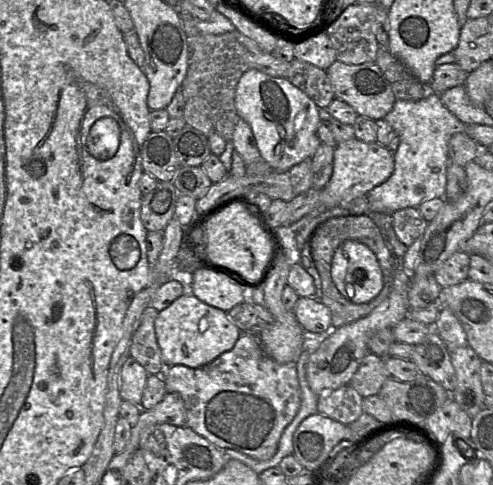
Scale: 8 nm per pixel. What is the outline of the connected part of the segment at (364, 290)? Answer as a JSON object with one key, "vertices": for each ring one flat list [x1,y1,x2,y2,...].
{"vertices":[[347,240,336,249,331,276,339,292,356,304,370,302,384,286,376,255,357,240]]}

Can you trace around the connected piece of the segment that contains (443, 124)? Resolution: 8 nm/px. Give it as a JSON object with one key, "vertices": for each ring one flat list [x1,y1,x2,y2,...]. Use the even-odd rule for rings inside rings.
{"vertices":[[430,91,419,101,396,100,384,120,400,137,400,144,394,152,395,167,392,175,367,194,369,211,393,215,404,208,418,207,422,202,444,198,447,183,448,142,458,132,466,132,467,125,460,121,441,101,440,94]]}

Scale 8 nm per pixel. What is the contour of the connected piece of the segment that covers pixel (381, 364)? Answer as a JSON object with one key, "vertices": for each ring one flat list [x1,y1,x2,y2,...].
{"vertices":[[369,352,362,359,349,384,365,398,378,394,387,378,385,360]]}

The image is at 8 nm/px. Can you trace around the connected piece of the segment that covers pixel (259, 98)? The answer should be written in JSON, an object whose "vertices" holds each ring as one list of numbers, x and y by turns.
{"vertices":[[249,69,237,84,235,108,238,116,249,124,262,158,274,171,288,172,294,165,310,159,321,143,317,136,321,122,319,107,286,78]]}

